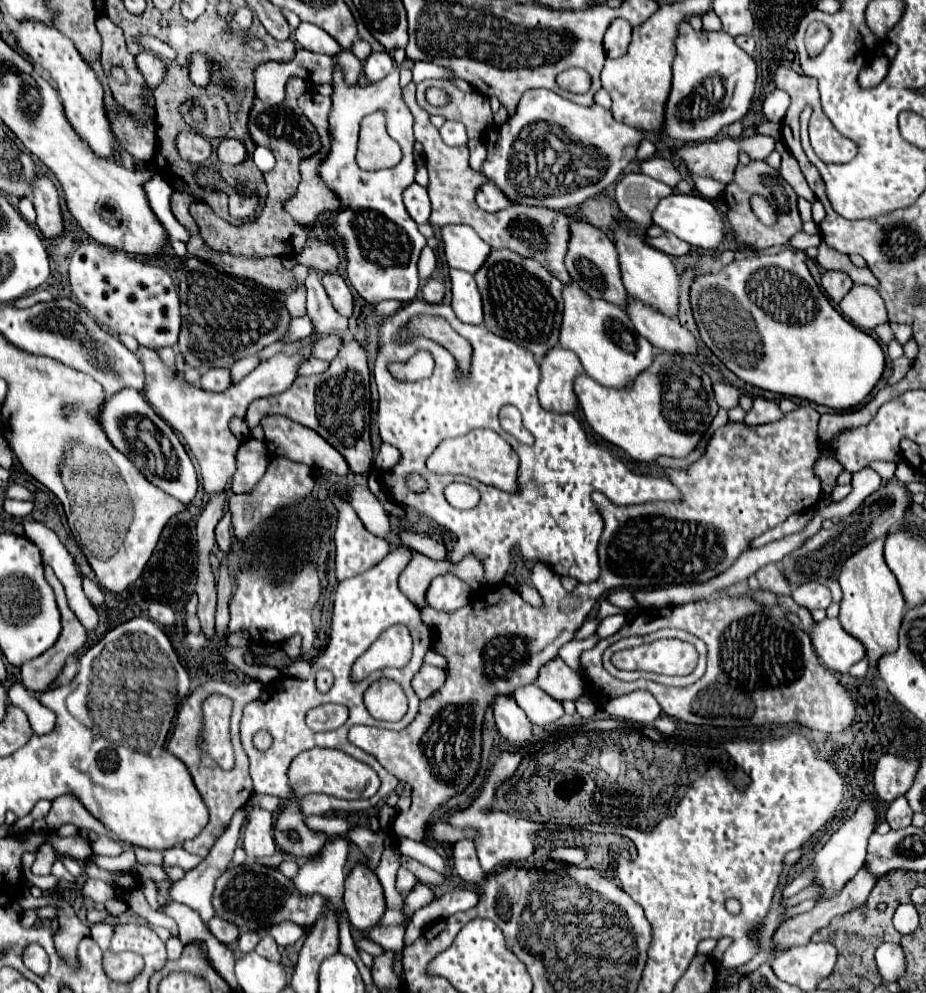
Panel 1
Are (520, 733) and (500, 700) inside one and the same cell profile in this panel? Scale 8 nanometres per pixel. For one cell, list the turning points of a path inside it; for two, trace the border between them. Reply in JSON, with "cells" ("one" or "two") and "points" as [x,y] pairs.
{"cells":"one","points":[[512,718]]}

